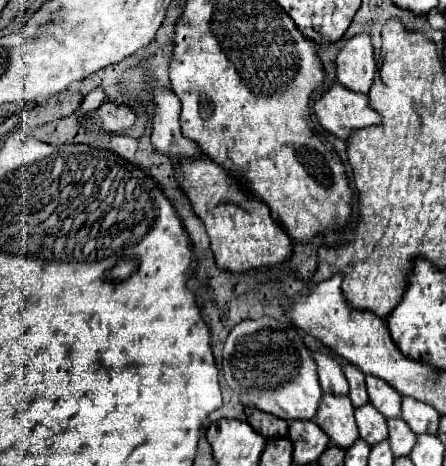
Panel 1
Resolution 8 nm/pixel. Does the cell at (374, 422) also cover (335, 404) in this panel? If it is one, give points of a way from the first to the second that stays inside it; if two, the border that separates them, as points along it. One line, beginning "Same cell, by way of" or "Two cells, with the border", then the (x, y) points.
Two cells, with the border (355, 408), (355, 420), (356, 425), (358, 426), (359, 438)

